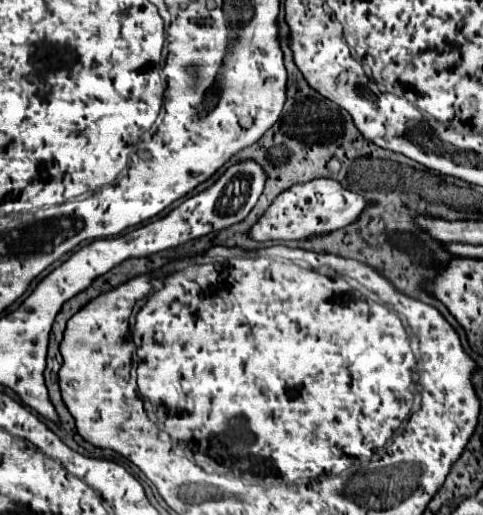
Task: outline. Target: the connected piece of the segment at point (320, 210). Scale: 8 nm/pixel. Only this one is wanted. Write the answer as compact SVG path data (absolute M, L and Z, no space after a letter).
M315 179L303 185L295 185L295 189L287 189L287 193L281 193L267 213L259 219L259 223L253 225L251 237L257 241L287 241L287 239L307 239L313 235L331 233L333 229L339 229L343 225L349 225L359 217L359 213L365 209L365 199L341 187L333 179Z

